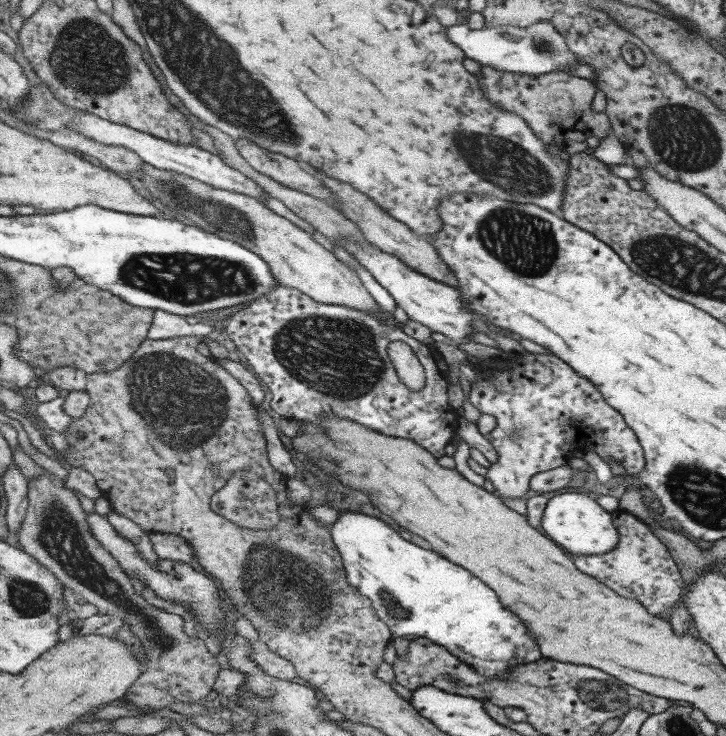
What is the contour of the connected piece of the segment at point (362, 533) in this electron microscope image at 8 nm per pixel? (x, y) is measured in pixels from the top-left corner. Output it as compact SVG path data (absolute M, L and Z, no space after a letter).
M341 510L340 517L332 524L332 537L342 554L348 581L363 596L372 600L376 613L392 629L393 639L407 634L430 638L433 642L446 646L462 661L474 666L478 673L493 678L508 678L508 672L513 667L541 658L541 650L531 638L527 626L523 626L523 622L513 612L505 612L505 606L487 584L483 584L469 570L455 566L441 554L419 548L417 544L405 540L399 531L391 528L385 520L363 512Z

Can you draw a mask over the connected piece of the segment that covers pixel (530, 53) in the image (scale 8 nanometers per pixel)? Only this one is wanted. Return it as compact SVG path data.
M542 20L531 26L496 26L481 30L473 29L465 22L446 28L448 39L453 41L468 58L481 65L492 66L507 72L539 76L550 72L562 71L565 66L580 64L578 56L569 50L565 36L550 20Z

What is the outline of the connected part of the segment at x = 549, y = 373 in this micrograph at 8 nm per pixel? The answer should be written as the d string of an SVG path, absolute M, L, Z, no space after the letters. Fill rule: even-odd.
M530 353L502 354L496 361L489 362L485 368L478 368L476 373L481 376L481 380L472 383L468 400L482 414L492 414L496 418L496 427L487 434L487 438L499 453L499 460L497 460L496 463L492 463L488 468L485 478L491 489L501 495L501 497L525 498L530 489L530 482L535 475L540 475L541 472L547 472L548 470L553 470L567 464L567 462L574 457L573 454L575 454L575 452L585 450L586 447L588 447L589 450L594 450L595 454L603 461L614 460L617 462L621 468L625 469L625 474L628 476L630 476L630 474L637 474L643 468L643 448L641 448L641 444L636 439L635 433L628 427L624 417L603 399L601 393L589 382L588 378L581 376L572 366L569 366L567 362L561 360L561 358L558 358L556 355Z

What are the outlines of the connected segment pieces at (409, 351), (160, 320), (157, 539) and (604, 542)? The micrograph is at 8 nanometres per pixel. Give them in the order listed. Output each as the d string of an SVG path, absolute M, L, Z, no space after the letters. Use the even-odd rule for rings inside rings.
M402 340L390 342L390 360L395 365L400 379L414 391L424 388L427 382L424 364L419 361L417 354L409 344Z
M156 309L156 315L150 328L148 338L151 340L167 340L176 336L206 337L214 331L211 323L187 324L185 316L171 314L166 310Z
M151 532L151 540L155 552L161 559L174 560L193 564L198 560L198 556L194 551L194 546L189 544L182 536L173 533Z
M576 491L559 494L550 499L539 528L569 554L577 555L603 554L616 546L619 535L611 512L599 508L599 504L591 500L588 494Z

